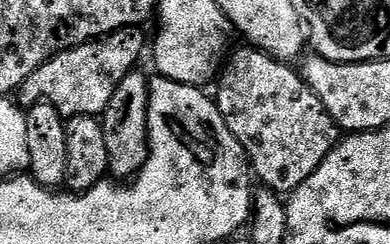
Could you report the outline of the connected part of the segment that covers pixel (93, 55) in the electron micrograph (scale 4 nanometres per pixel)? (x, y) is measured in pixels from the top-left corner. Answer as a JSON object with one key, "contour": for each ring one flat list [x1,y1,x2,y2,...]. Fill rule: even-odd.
{"contour":[[142,27,118,28,108,36,98,40,88,40,86,44,78,44,75,48,66,48,52,58,46,60,23,83,22,103,51,104,64,118,73,116,98,116,109,106,109,98,113,98,113,90,130,72,136,71,139,55,143,52]]}

